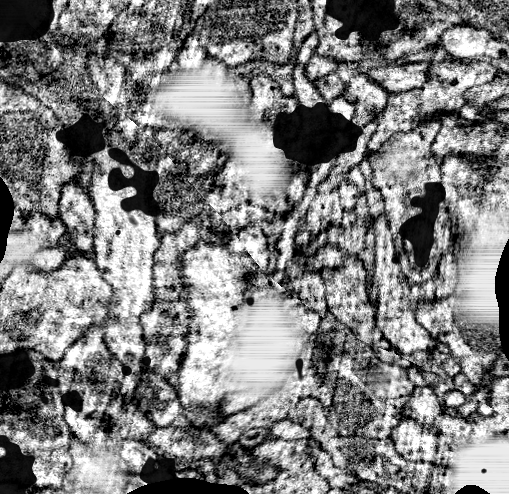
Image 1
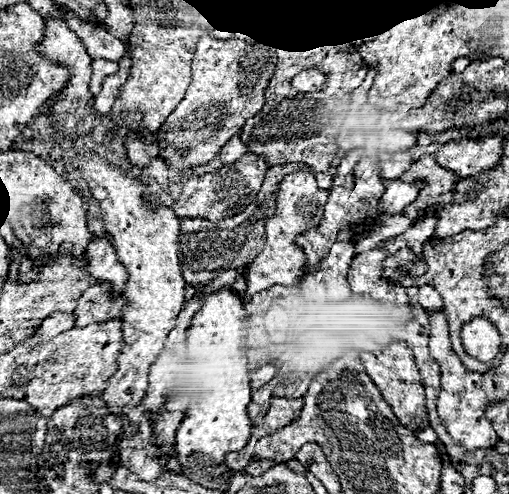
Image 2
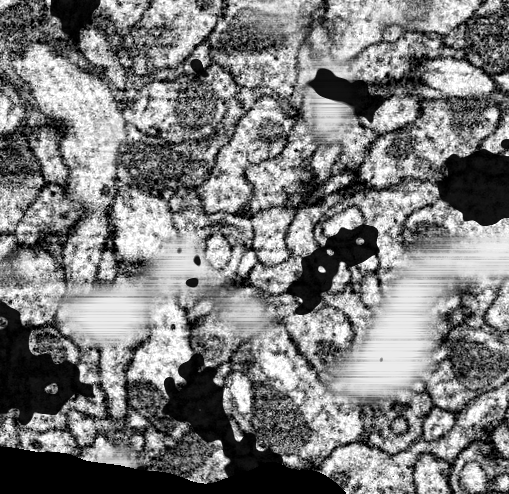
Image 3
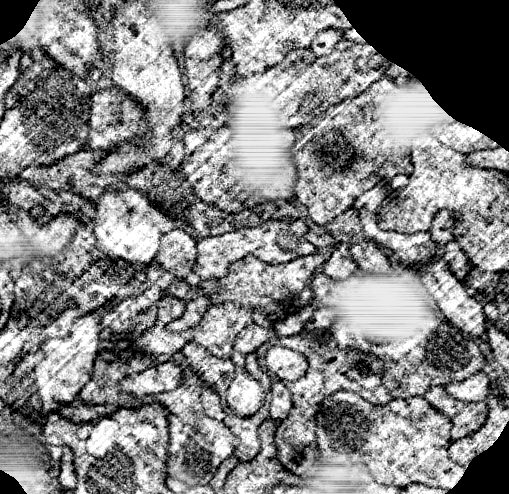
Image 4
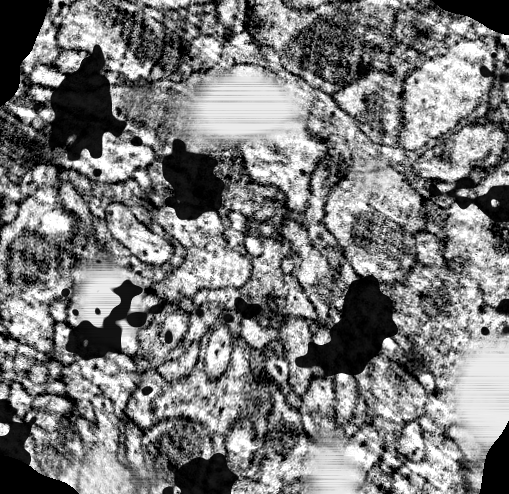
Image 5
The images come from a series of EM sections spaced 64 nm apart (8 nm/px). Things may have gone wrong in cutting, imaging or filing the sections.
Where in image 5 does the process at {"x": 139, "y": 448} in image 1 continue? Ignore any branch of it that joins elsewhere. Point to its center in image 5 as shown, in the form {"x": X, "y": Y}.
{"x": 71, "y": 63}

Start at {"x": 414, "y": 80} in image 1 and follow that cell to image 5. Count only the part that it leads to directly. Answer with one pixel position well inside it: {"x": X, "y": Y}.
{"x": 317, "y": 406}

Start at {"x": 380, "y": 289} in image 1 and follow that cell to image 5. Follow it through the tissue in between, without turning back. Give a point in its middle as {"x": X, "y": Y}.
{"x": 91, "y": 375}

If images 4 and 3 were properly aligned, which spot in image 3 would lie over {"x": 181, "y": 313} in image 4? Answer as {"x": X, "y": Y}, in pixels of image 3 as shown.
{"x": 231, "y": 250}

